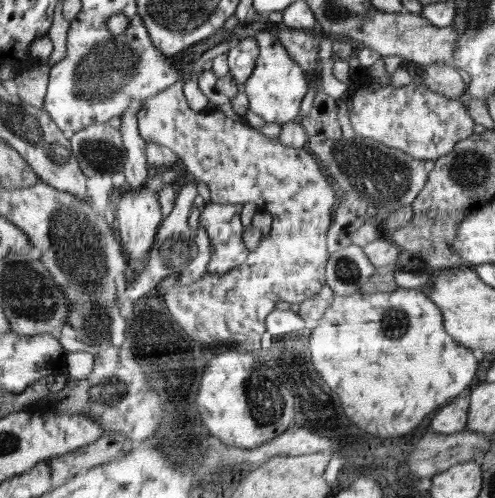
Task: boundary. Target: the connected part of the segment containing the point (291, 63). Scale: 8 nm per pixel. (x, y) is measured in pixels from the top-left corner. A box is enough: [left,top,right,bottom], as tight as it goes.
[244,25,311,124]

